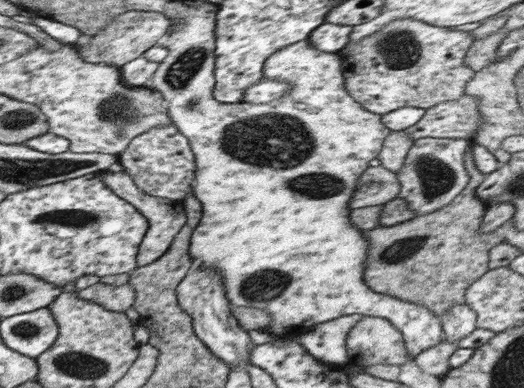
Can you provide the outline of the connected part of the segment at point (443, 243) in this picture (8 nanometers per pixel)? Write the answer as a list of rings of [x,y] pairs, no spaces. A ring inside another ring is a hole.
[[[473,142],[470,143],[467,152],[465,152],[464,159],[465,169],[470,177],[469,183],[459,196],[455,196],[447,204],[445,209],[437,213],[417,215],[412,220],[407,220],[395,226],[377,227],[363,232],[367,242],[369,242],[366,286],[370,290],[379,290],[379,294],[387,294],[397,299],[430,307],[431,311],[437,316],[443,315],[453,305],[468,304],[465,298],[466,289],[489,270],[488,262],[491,248],[505,241],[501,238],[499,230],[485,233],[481,231],[487,206],[483,200],[478,198],[477,190],[487,176],[475,168],[473,162],[474,145],[472,144]]]

